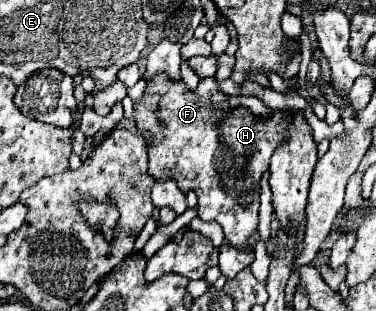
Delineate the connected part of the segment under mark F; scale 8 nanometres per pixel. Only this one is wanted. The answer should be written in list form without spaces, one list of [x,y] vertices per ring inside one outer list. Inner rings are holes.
[[[157,75],[153,81],[147,83],[145,99],[135,103],[135,119],[137,129],[151,131],[153,143],[149,147],[149,175],[155,179],[177,179],[177,185],[183,193],[193,189],[199,197],[199,217],[217,221],[223,231],[225,239],[237,249],[251,249],[247,245],[249,237],[257,231],[259,225],[259,201],[251,203],[251,207],[239,207],[235,199],[223,195],[219,187],[219,175],[215,175],[213,157],[219,151],[219,131],[215,131],[215,123],[219,115],[227,111],[227,95],[219,91],[215,77],[203,79],[195,91],[189,91],[183,81],[175,83],[169,81],[165,75]],[[157,121],[165,121],[165,127],[159,127]]]

